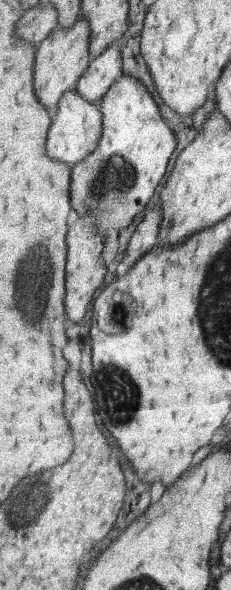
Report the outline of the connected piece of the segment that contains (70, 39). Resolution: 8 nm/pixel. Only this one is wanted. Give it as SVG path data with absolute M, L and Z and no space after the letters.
M81 18L70 28L58 26L49 35L36 51L36 72L34 74L35 92L39 102L54 113L69 90L77 89L77 84L81 76L92 62L92 52L90 51L92 38L92 26L87 19Z

